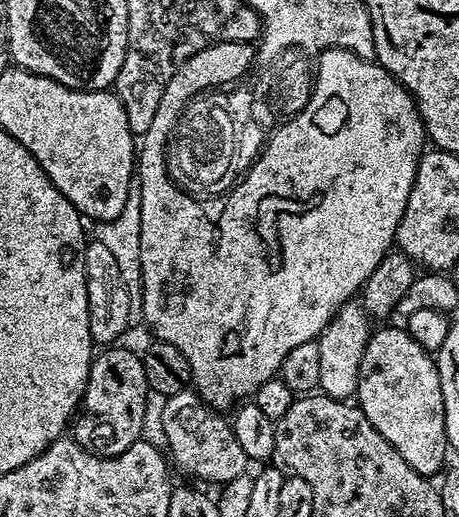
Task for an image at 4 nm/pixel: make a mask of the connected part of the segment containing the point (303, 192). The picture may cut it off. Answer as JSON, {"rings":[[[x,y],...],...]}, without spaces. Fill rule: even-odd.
{"rings":[[[332,47],[328,52],[317,55],[316,62],[319,64],[318,74],[313,75],[313,94],[305,110],[277,127],[271,144],[260,156],[258,166],[252,166],[249,174],[231,189],[230,194],[198,199],[192,204],[189,198],[183,199],[172,188],[168,196],[140,196],[140,264],[145,325],[154,326],[158,333],[155,335],[160,336],[161,341],[171,342],[175,348],[180,348],[180,352],[184,352],[190,365],[193,389],[207,406],[218,412],[225,411],[225,406],[233,407],[253,396],[260,384],[281,371],[282,358],[288,356],[288,352],[296,348],[298,342],[315,341],[335,312],[365,286],[368,276],[376,272],[378,262],[384,260],[384,256],[391,253],[391,247],[395,245],[398,225],[402,223],[402,212],[408,204],[412,183],[416,180],[418,162],[428,146],[426,126],[421,122],[422,114],[418,111],[413,94],[404,92],[398,79],[388,76],[385,68],[379,66],[377,61],[344,52],[340,47]]]}

